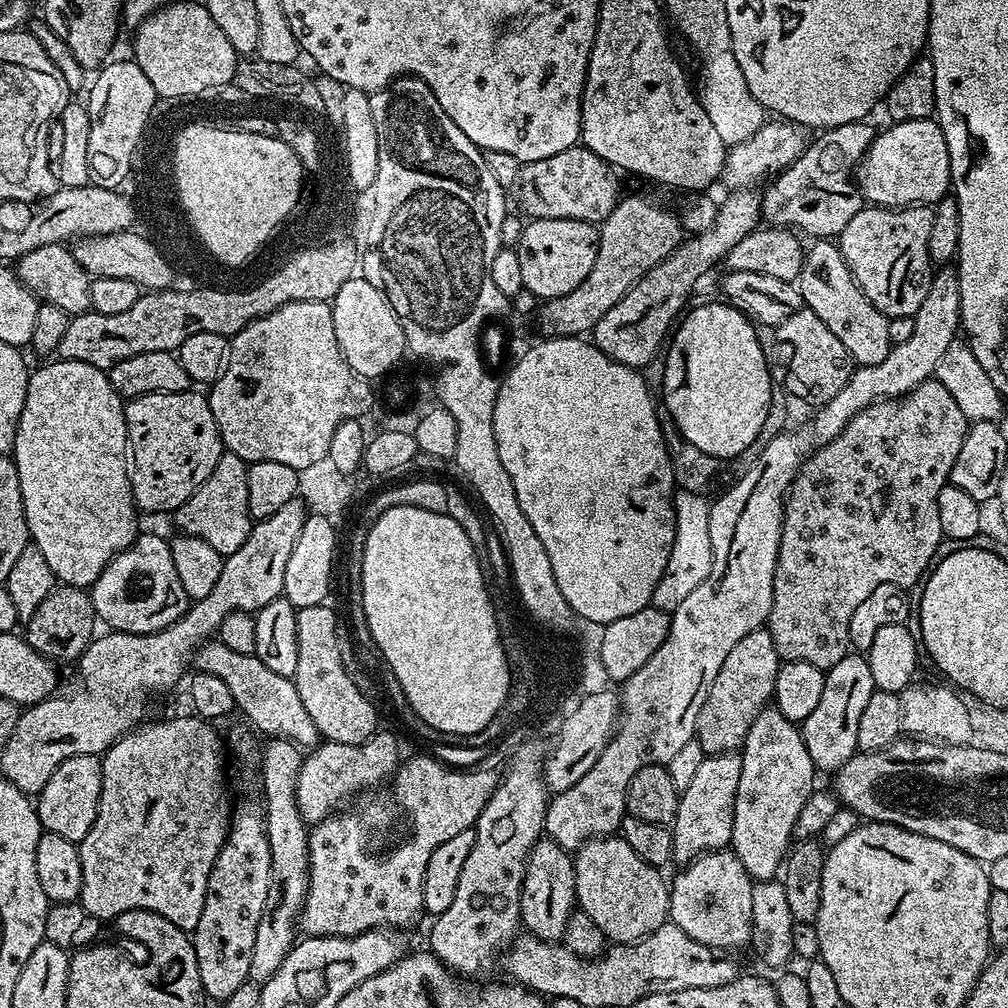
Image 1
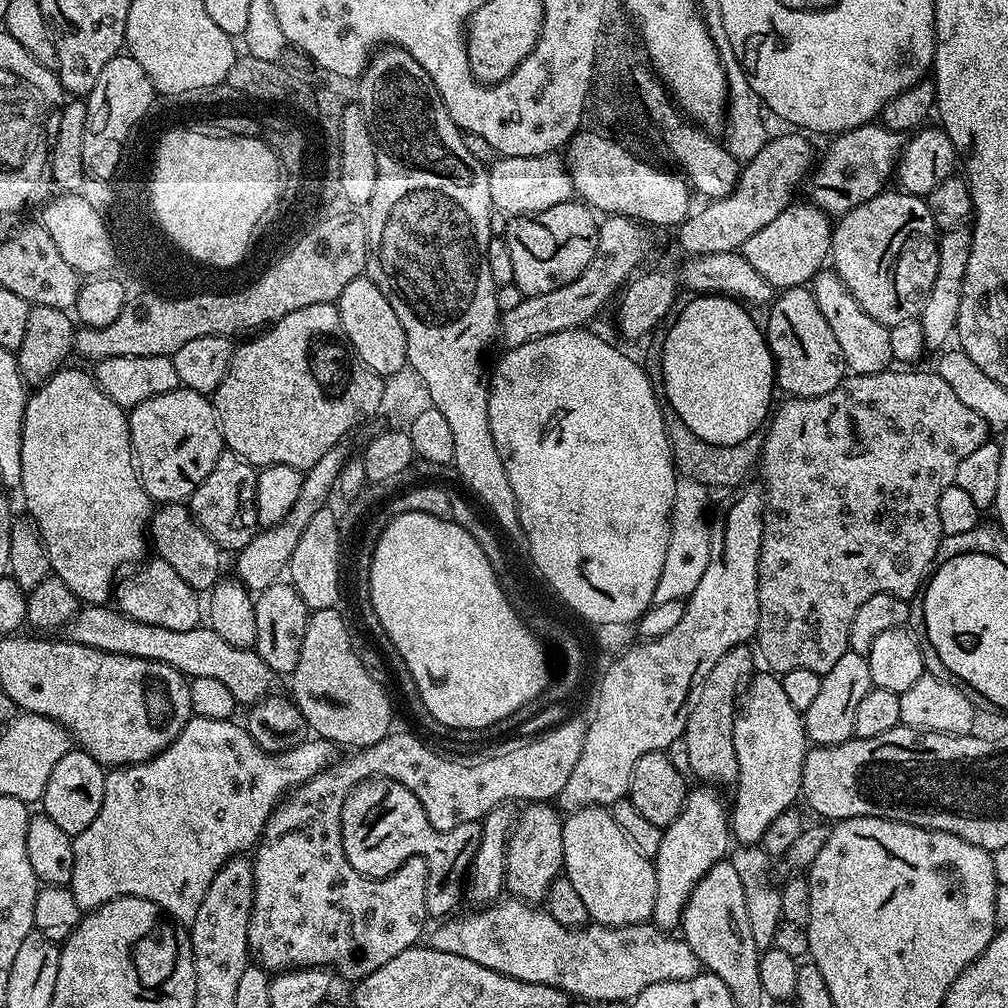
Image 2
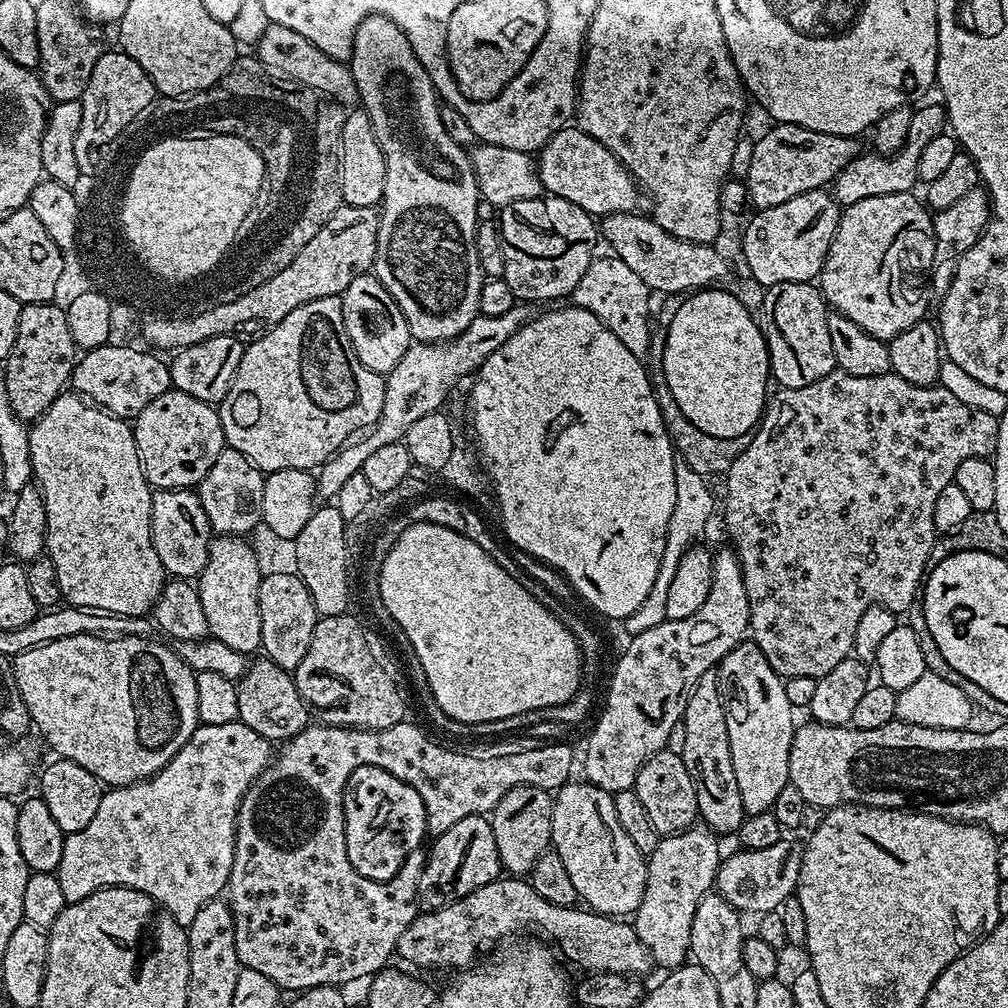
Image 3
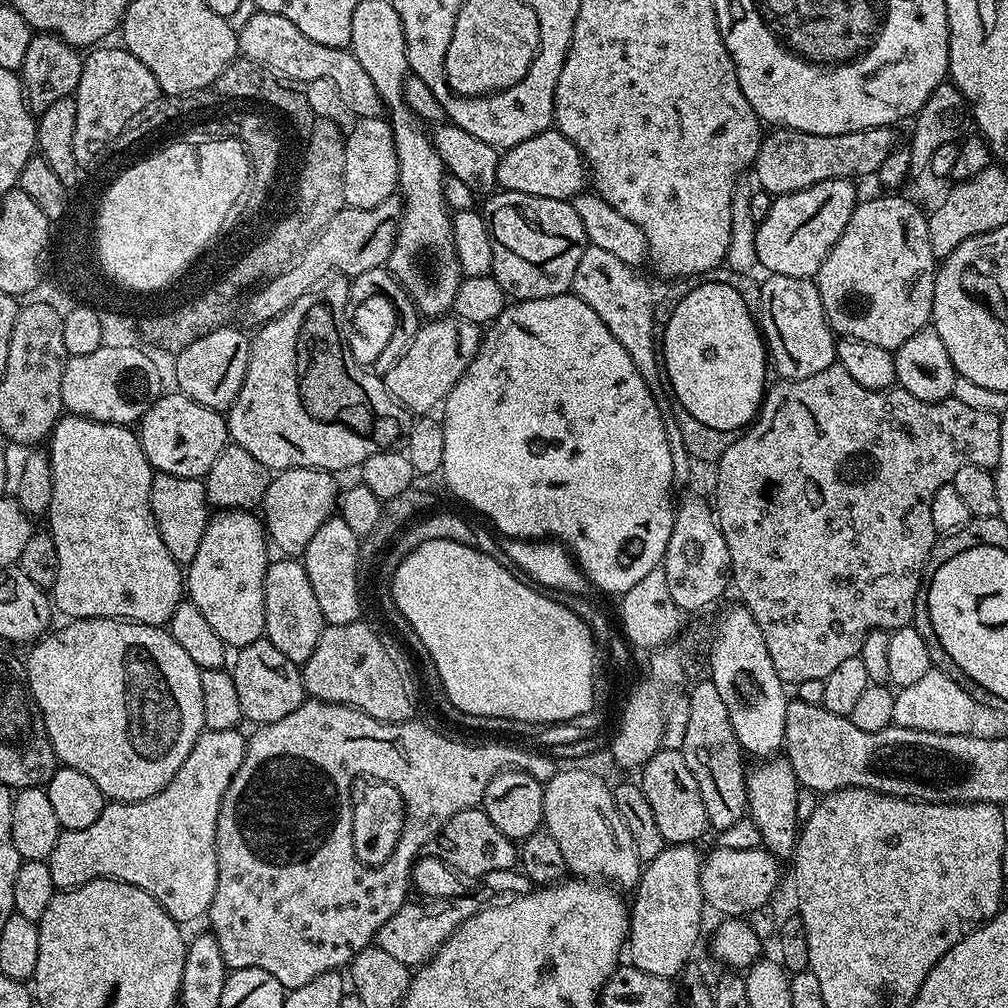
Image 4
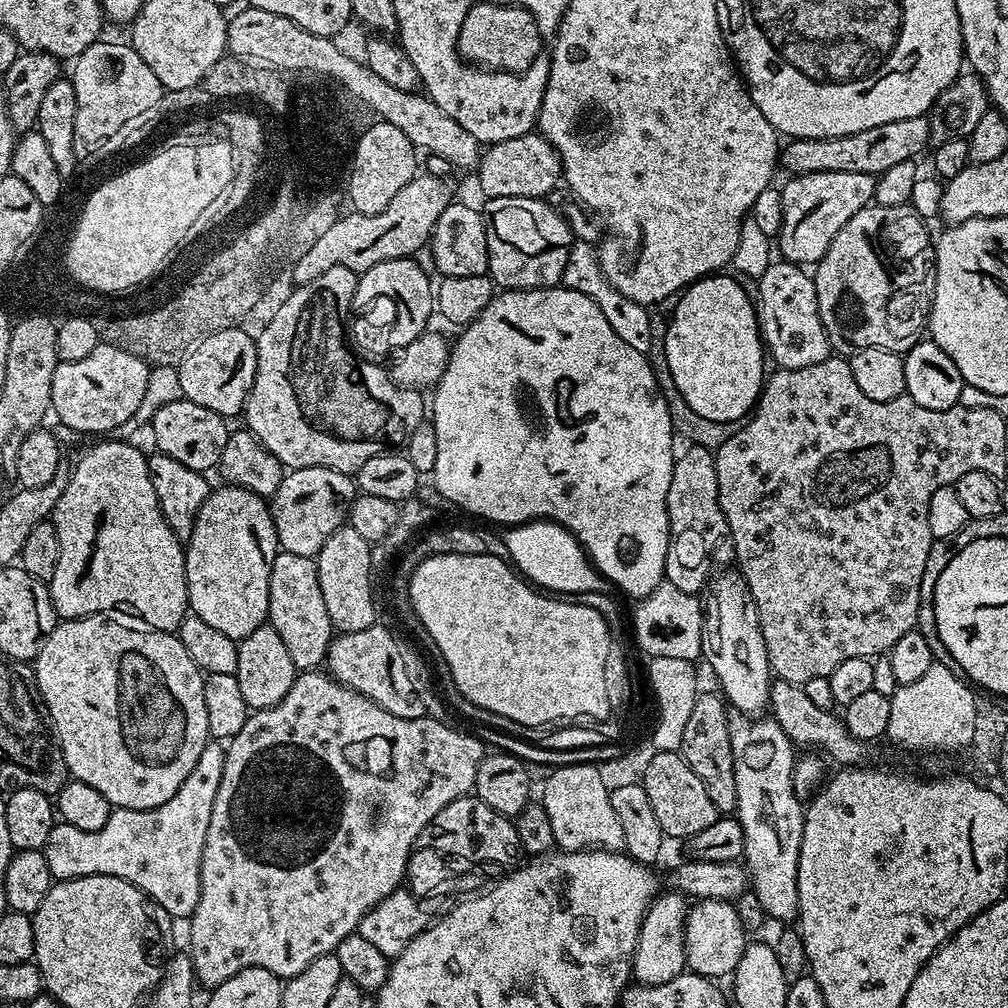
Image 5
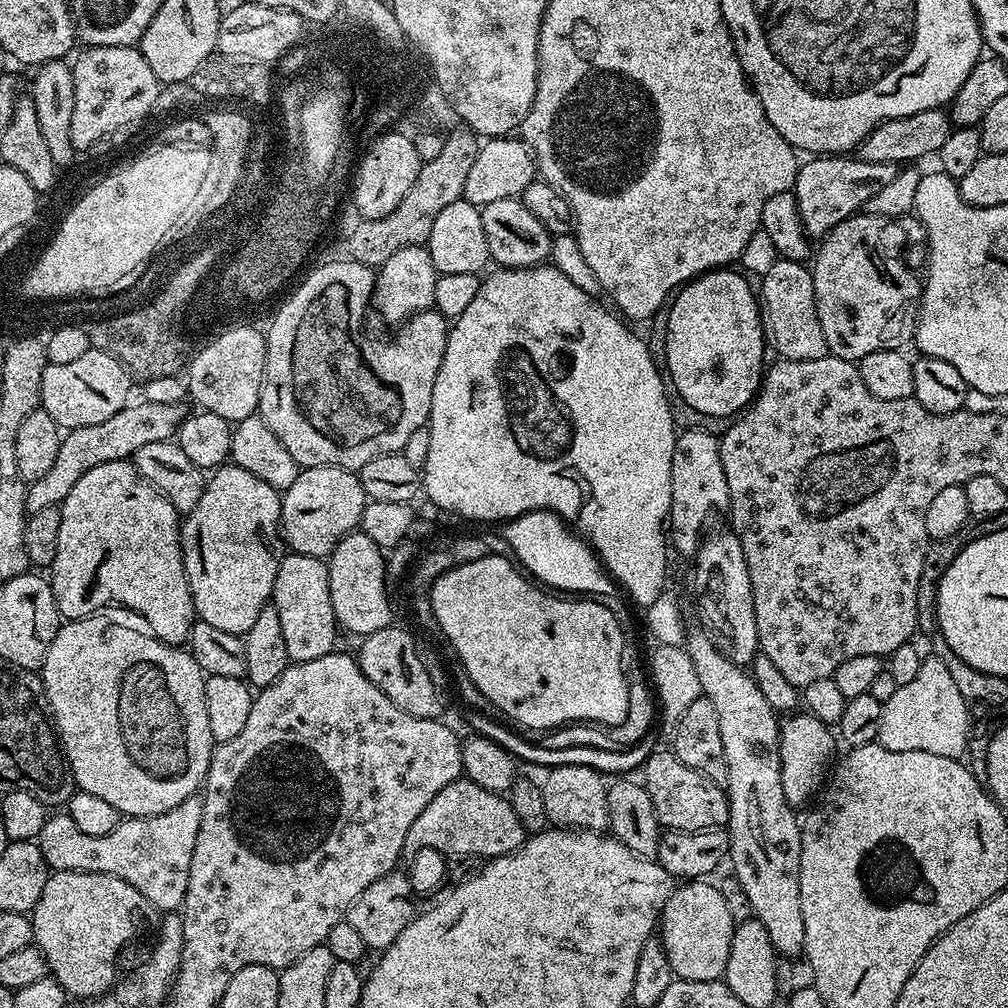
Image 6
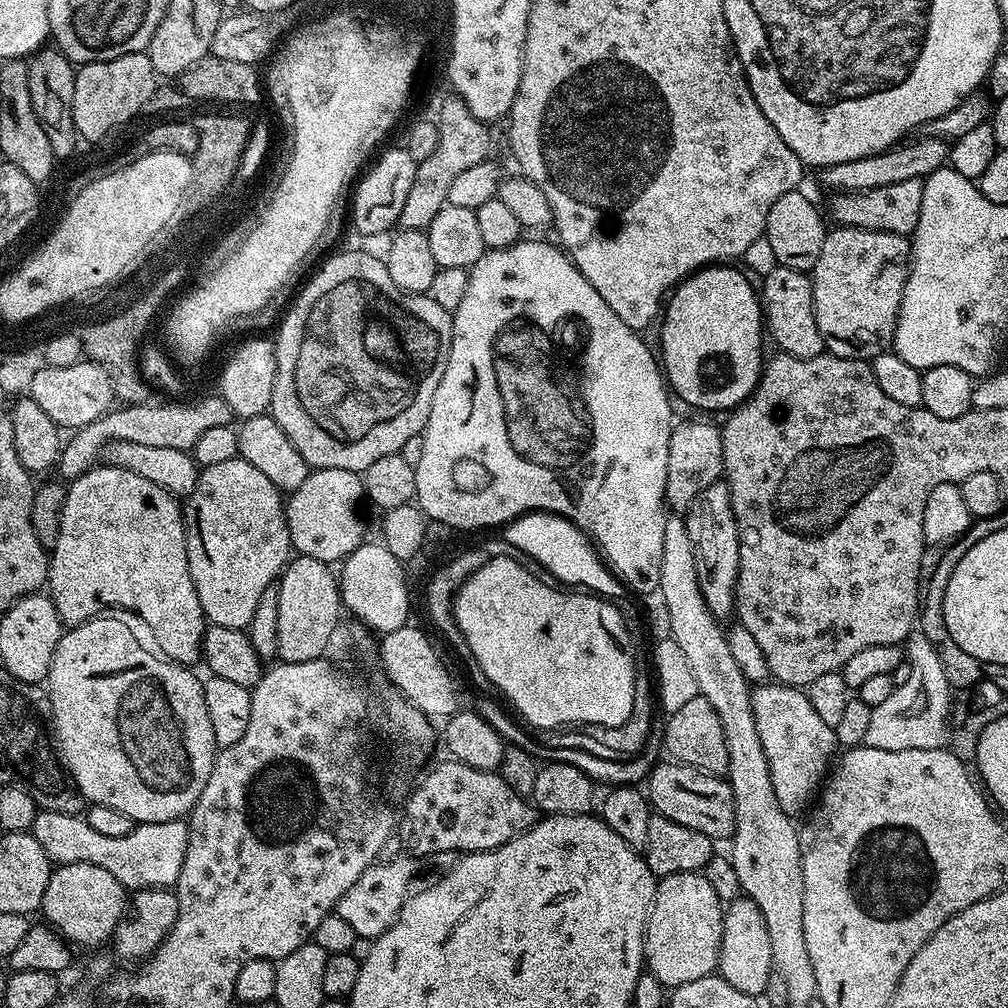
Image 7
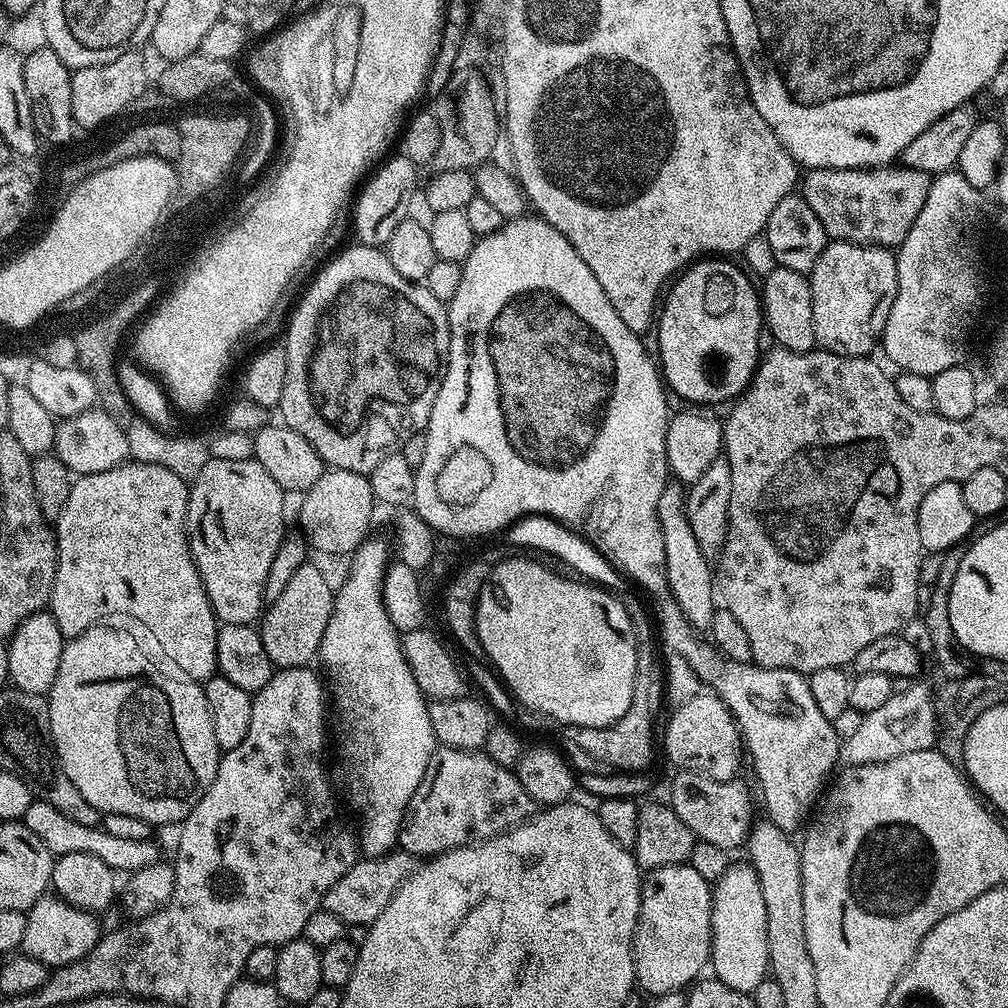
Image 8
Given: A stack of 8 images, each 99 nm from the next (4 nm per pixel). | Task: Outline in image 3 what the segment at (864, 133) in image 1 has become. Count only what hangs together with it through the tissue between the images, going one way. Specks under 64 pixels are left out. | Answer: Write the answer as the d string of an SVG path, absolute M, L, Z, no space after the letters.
M943 103L923 104L919 105L920 109L917 107L913 111L910 134L906 134L906 142L895 156L861 154L854 162L850 162L850 166L846 166L838 173L834 181L834 195L841 206L862 202L862 198L882 198L882 194L902 194L915 189L915 184L920 180L918 162L922 158L922 150L926 150L930 141L942 135L946 128Z

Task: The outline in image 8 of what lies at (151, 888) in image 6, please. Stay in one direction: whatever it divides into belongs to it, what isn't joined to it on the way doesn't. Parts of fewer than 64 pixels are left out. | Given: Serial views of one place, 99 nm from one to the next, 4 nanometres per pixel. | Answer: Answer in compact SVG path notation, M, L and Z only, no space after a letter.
M33 799L30 810L26 810L22 823L46 845L46 850L50 850L53 857L78 854L79 852L94 854L94 858L102 858L102 862L106 862L106 866L110 866L120 874L142 870L143 867L155 864L162 856L156 849L155 839L130 842L126 838L117 838L115 834L106 834L103 827L82 826L78 822L74 822L74 818L66 818L66 814L62 814L62 810L54 810L54 806L50 806L44 800Z

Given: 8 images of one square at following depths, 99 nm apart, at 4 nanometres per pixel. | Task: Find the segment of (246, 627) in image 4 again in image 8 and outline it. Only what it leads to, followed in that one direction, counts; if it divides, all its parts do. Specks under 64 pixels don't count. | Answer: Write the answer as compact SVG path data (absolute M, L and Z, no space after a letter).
M255 458L242 462L208 460L198 478L190 482L188 490L188 544L196 560L196 569L204 583L210 606L220 624L252 624L265 611L264 583L270 574L270 562L278 554L284 541L283 488L262 470Z

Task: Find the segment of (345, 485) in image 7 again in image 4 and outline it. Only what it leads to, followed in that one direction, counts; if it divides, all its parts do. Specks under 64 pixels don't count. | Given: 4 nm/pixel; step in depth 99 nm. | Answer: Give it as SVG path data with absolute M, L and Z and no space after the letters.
M287 468L284 472L276 472L268 481L268 489L264 495L262 505L262 523L266 529L266 535L274 545L277 553L288 558L299 557L306 550L310 538L314 538L318 526L326 522L334 515L338 508L337 477L322 468Z

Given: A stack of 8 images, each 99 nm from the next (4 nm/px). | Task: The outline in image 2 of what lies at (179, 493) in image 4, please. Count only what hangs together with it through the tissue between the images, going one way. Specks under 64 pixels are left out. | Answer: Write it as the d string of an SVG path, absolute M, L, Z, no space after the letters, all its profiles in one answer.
M183 503L165 504L157 507L152 513L150 521L150 544L156 547L155 555L161 560L170 562L176 571L186 582L186 586L193 588L197 594L207 593L216 581L221 579L220 556L222 549L213 542L210 534L198 526L198 522L192 516L191 507Z

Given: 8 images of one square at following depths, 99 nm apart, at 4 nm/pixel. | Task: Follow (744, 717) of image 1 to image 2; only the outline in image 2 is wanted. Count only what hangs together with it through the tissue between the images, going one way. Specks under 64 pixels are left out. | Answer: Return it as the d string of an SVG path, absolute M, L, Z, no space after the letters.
M739 644L737 648L722 654L691 701L690 718L684 727L682 739L690 754L688 772L696 775L701 785L732 786L738 778L738 754L734 754L734 718L742 685L753 671L751 651L753 649L748 644Z

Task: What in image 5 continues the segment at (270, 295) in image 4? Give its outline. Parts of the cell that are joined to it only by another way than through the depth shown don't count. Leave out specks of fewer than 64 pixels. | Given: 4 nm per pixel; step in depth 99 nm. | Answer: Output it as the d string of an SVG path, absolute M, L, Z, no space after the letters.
M416 175L410 183L402 186L402 190L398 190L398 194L394 194L386 210L378 214L349 211L341 215L327 236L300 261L297 279L303 284L309 284L326 270L334 270L334 266L343 266L359 274L370 270L370 266L378 266L378 262L390 262L403 256L415 257L416 251L431 241L432 231L442 210L446 210L446 206L456 199L456 188L446 177Z

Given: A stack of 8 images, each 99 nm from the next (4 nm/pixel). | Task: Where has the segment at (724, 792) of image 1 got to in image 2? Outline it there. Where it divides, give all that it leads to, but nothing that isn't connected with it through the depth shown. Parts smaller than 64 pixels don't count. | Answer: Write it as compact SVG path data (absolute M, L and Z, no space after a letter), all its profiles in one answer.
M696 786L691 789L684 808L664 829L662 846L654 857L656 865L656 893L651 923L661 930L676 930L684 919L684 907L688 904L694 886L713 866L729 855L730 812L720 801L715 787Z

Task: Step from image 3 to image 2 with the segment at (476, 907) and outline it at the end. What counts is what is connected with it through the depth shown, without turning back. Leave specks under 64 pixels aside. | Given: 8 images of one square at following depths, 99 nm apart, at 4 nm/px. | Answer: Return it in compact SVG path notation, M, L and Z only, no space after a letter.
M515 898L501 899L491 906L481 907L477 912L480 912L477 916L468 916L465 920L448 918L437 923L440 925L432 932L431 947L448 954L461 955L502 976L557 987L577 1000L631 1002L638 994L642 994L642 990L663 980L689 980L702 972L700 960L685 940L677 937L675 940L672 937L675 935L651 923L637 924L631 928L605 928L602 924L589 923L583 930L577 930L562 926L562 922L555 920L543 907Z

